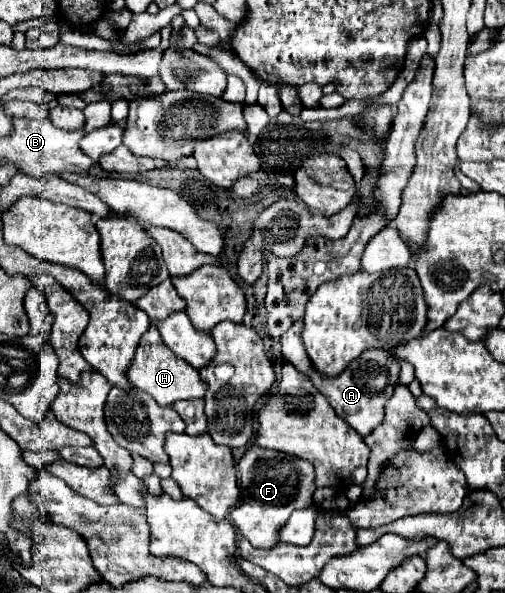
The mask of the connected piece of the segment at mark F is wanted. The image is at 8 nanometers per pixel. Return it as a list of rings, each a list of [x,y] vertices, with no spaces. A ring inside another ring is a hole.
[[[250,446],[238,462],[238,474],[244,498],[230,512],[230,520],[254,548],[272,548],[278,544],[278,530],[286,524],[292,510],[308,508],[312,504],[312,494],[316,490],[314,466],[290,454]]]

